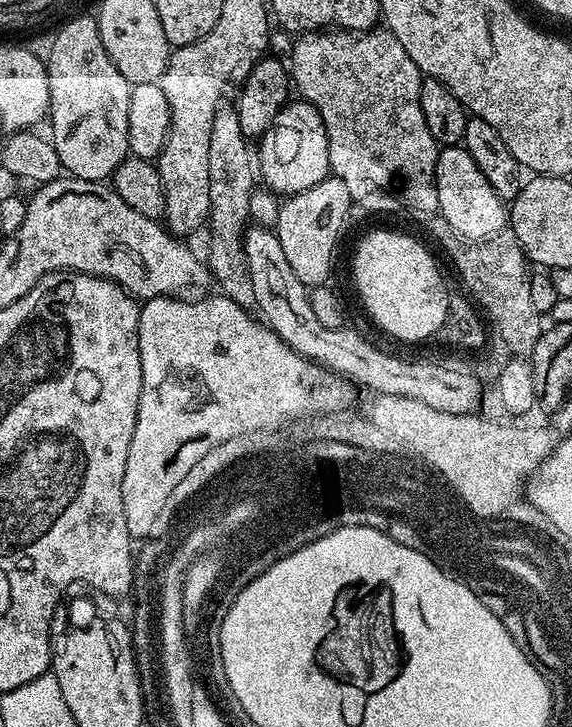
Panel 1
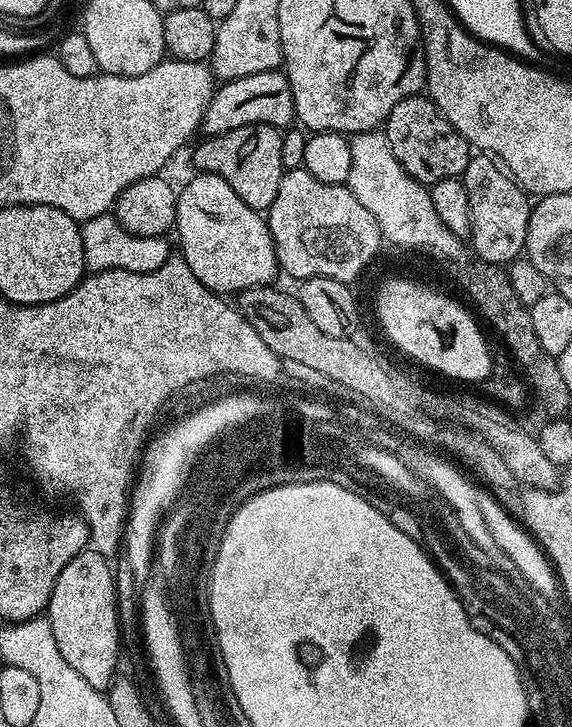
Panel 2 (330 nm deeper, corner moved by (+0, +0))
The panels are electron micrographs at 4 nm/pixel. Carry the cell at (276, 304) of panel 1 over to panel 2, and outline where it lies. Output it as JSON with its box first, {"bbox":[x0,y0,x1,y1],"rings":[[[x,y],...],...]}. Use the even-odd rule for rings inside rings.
{"bbox":[174,172,278,294],"rings":[[[205,172],[203,174],[196,174],[196,177],[185,186],[184,189],[180,188],[177,200],[177,212],[176,222],[174,227],[175,234],[180,235],[180,248],[179,251],[182,253],[184,260],[190,266],[192,273],[197,276],[203,284],[205,284],[209,290],[214,293],[229,294],[228,292],[235,293],[241,288],[259,288],[261,286],[268,286],[273,283],[272,280],[278,273],[278,265],[276,263],[276,247],[272,241],[272,235],[268,229],[268,221],[257,209],[246,206],[246,202],[242,202],[242,198],[238,198],[238,194],[234,194],[232,187],[224,181],[220,176],[215,176],[212,172]]]}

